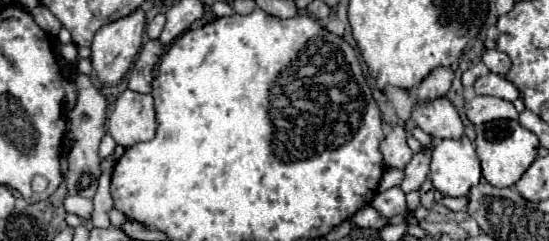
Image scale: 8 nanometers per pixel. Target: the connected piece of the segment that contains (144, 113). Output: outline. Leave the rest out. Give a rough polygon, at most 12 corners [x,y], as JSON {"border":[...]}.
{"border":[[126,89],[110,113],[122,147],[156,135],[152,95]]}

